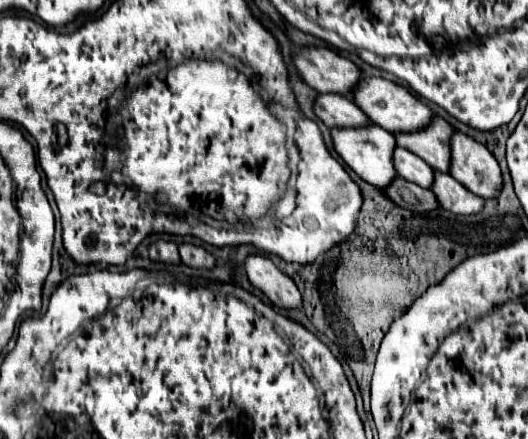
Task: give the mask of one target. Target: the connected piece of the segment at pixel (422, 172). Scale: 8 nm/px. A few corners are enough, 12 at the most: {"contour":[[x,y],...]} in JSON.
{"contour":[[395,148],[399,176],[433,186],[433,168],[413,152]]}

